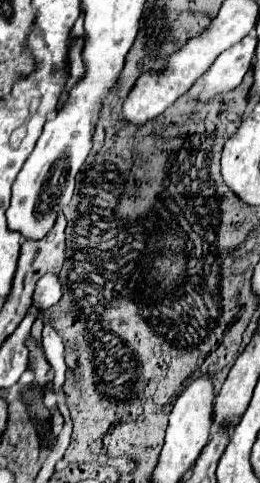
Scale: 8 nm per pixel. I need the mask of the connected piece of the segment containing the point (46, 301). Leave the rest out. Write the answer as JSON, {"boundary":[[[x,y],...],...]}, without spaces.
{"boundary":[[[46,273],[34,291],[34,301],[38,301],[42,305],[42,309],[48,309],[52,305],[56,305],[62,299],[62,285],[58,275],[54,273]]]}

